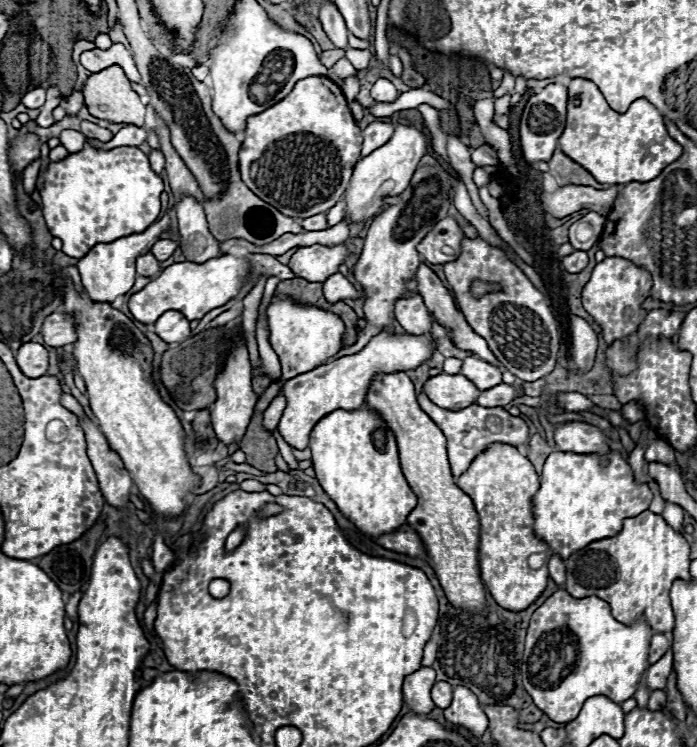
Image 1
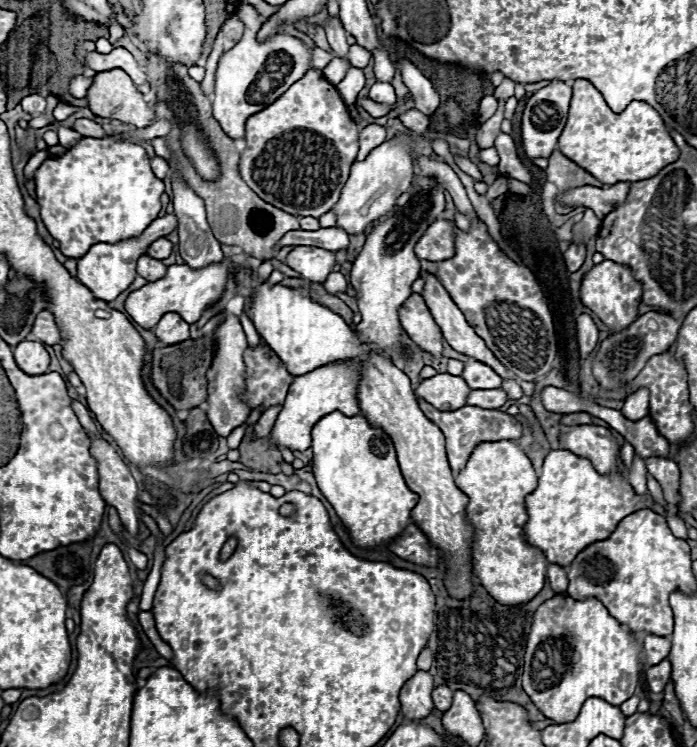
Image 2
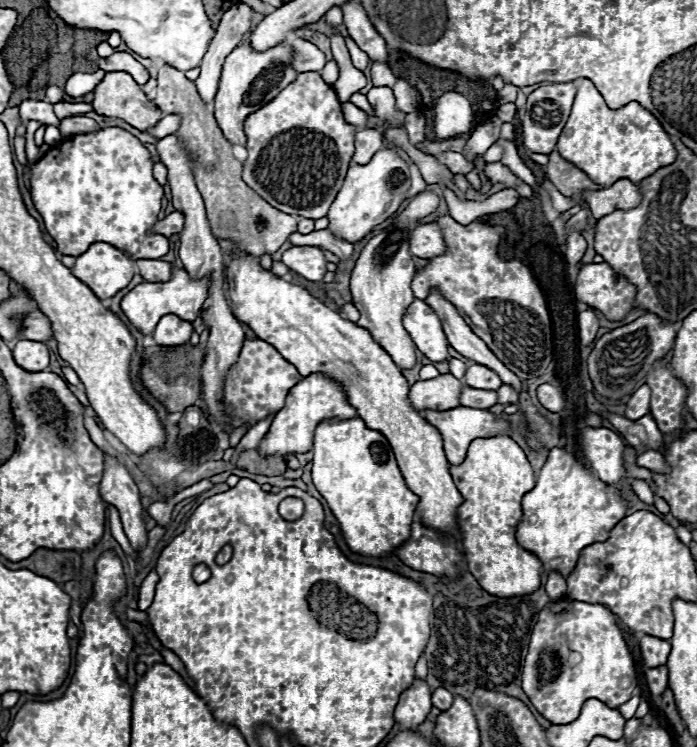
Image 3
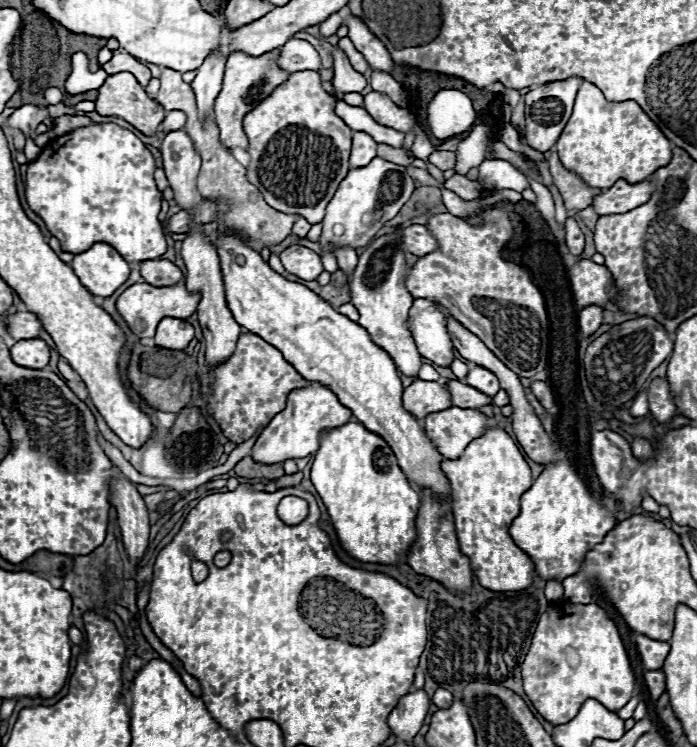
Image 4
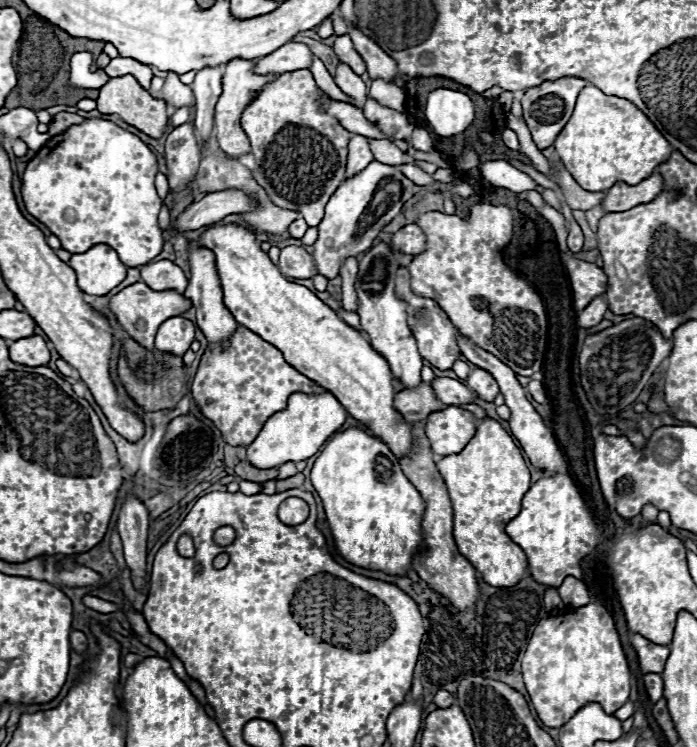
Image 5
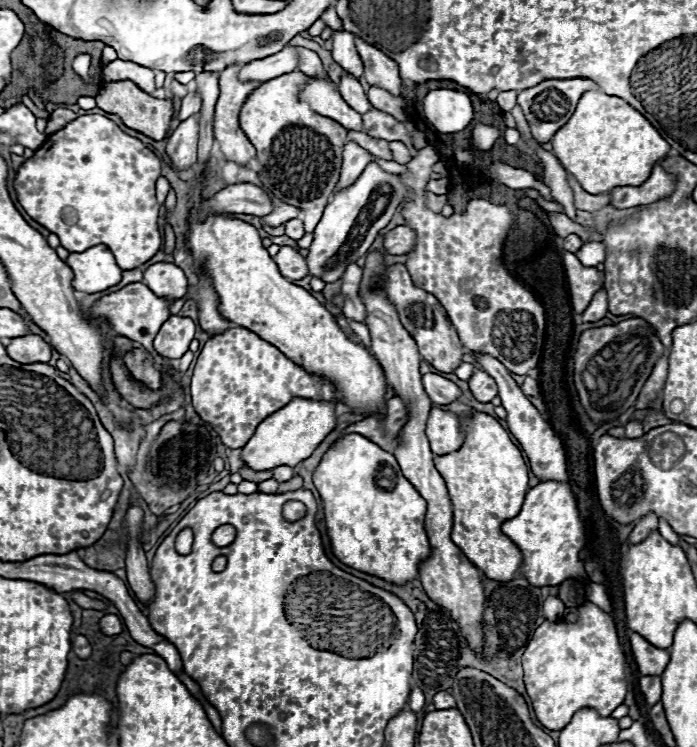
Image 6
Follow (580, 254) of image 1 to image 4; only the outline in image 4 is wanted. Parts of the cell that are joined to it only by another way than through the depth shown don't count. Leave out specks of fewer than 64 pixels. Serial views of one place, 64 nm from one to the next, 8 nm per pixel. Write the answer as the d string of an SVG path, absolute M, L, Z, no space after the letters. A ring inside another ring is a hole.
M568 218L566 225L566 245L572 256L580 256L584 250L584 234L578 228L578 222L574 218Z

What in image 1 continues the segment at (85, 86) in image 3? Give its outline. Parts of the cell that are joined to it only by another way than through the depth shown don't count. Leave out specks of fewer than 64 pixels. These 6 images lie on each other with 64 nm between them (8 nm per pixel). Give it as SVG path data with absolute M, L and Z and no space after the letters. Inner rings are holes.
M74 92L74 94L70 94L68 98L62 98L62 100L60 100L60 106L66 110L66 116L74 116L74 114L78 114L80 108L84 106L84 98L82 98L80 92Z

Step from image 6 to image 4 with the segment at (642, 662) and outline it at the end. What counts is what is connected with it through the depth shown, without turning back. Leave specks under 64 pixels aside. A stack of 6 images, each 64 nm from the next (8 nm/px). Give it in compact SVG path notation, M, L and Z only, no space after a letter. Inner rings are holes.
M638 636L636 646L638 646L638 652L642 656L642 664L644 664L646 670L662 668L664 660L666 660L666 656L670 652L668 642L658 642L658 640L652 640L648 636Z

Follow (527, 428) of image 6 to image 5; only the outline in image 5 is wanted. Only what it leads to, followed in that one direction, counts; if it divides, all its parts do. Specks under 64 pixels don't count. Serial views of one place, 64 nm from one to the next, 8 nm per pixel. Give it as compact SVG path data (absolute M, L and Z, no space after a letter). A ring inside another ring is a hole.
M460 332L456 334L456 342L458 342L458 348L460 348L462 356L466 356L468 362L476 364L478 368L488 370L488 372L496 378L496 382L498 382L498 386L500 386L500 392L502 392L504 398L506 398L506 406L512 410L512 416L510 416L510 420L508 420L508 422L510 422L510 430L512 430L514 438L522 444L522 448L524 448L526 456L530 458L530 462L532 462L536 468L544 470L544 472L564 472L564 470L566 470L566 464L564 464L562 452L560 452L560 448L558 448L558 444L556 444L556 438L554 438L554 434L550 432L550 428L544 426L544 422L542 422L540 414L534 410L534 406L528 402L524 388L522 388L520 382L516 380L516 372L512 372L506 364L502 364L500 360L496 360L496 356L492 356L490 352L484 352L484 348L472 344L472 340L468 340L468 338L466 338L464 334L460 334Z

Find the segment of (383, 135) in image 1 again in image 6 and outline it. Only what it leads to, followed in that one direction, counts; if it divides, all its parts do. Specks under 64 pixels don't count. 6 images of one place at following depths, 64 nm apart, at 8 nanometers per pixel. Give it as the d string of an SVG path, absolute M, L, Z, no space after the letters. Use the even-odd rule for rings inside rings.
M348 142L344 146L344 162L342 162L342 174L340 180L336 184L336 190L342 190L350 184L354 184L354 180L360 176L360 172L370 164L372 156L368 150L364 150L362 146L358 146L356 142Z

